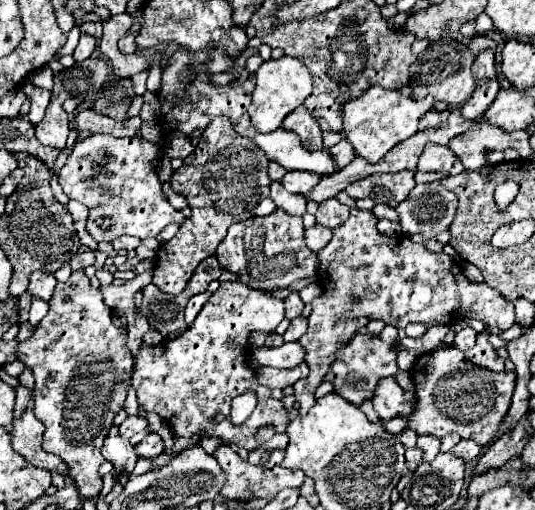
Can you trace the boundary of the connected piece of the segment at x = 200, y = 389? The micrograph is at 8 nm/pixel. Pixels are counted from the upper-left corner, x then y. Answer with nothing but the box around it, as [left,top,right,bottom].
[133,282,291,466]

